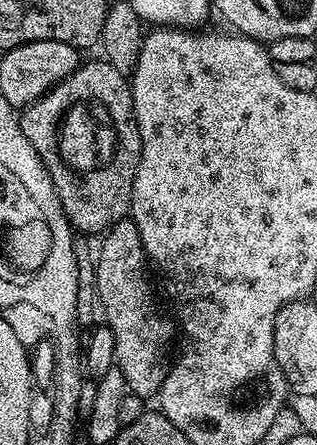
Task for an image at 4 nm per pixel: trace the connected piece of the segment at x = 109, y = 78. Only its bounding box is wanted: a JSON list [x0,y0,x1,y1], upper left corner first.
[20,58,142,185]

